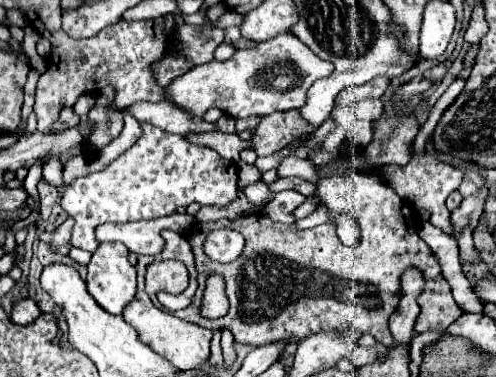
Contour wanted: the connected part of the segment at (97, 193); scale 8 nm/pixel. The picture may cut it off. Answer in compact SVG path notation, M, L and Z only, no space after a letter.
M140 123L140 125L142 125L142 135L136 139L136 143L130 149L126 149L120 157L116 157L102 171L94 171L84 177L76 177L70 185L66 185L62 189L60 205L66 211L66 215L70 219L74 219L72 239L70 239L72 247L94 251L98 247L94 231L98 225L108 223L108 221L110 223L128 223L128 221L140 221L140 219L156 219L156 217L172 215L180 207L188 207L190 203L226 207L228 203L232 203L232 199L236 199L238 165L234 161L226 161L214 149L190 143L182 135L166 133L150 123Z

